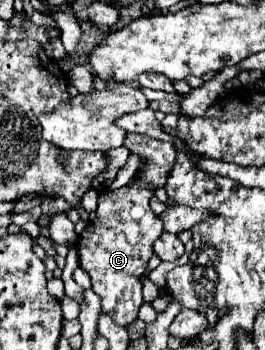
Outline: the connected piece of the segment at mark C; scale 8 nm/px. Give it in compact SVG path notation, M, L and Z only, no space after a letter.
M126 134L124 148L128 148L130 154L138 154L140 158L136 176L122 188L100 192L96 218L86 224L76 240L80 268L88 272L92 290L101 298L102 311L114 316L120 326L134 322L138 308L144 302L140 276L152 258L154 240L164 232L162 220L150 210L148 202L154 196L154 190L166 184L166 176L176 162L176 150L170 142L146 138L144 134Z

